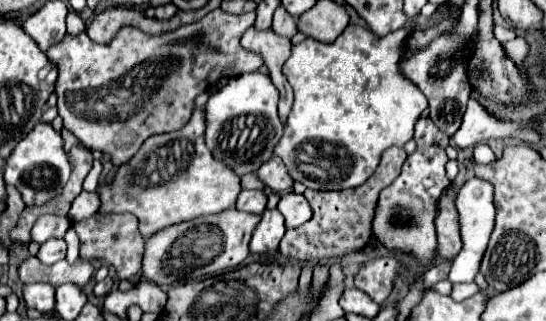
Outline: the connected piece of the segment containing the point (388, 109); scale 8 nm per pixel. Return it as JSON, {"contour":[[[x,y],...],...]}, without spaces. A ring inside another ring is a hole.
{"contour":[[[347,25],[333,43],[305,39],[293,47],[291,57],[283,65],[283,75],[295,91],[295,101],[283,127],[283,137],[275,147],[275,155],[285,161],[295,181],[317,191],[357,187],[375,171],[387,147],[403,147],[413,139],[413,125],[427,109],[427,97],[415,83],[399,75],[397,63],[405,37],[405,27],[387,37],[375,37],[365,27]]]}

